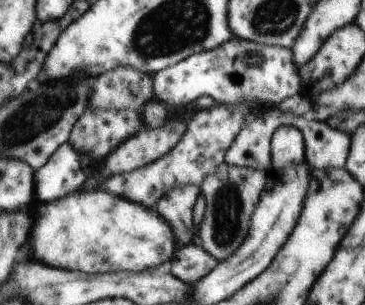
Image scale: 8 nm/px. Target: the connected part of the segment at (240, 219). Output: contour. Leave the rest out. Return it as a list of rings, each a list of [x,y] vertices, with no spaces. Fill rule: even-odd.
[[[223,163],[200,184],[205,212],[199,227],[198,240],[200,247],[217,262],[229,258],[244,241],[249,232],[252,214],[266,185],[267,175],[268,172]]]

